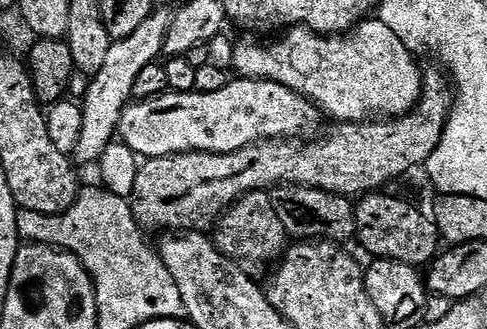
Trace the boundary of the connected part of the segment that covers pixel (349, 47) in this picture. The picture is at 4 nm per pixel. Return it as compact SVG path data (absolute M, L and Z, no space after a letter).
M368 18L353 32L341 36L323 36L321 32L299 26L283 31L271 40L274 40L271 44L240 41L234 48L234 68L238 71L235 73L248 80L271 80L280 86L288 86L288 90L309 100L327 117L335 116L335 121L370 122L375 118L405 116L417 108L422 98L424 72L414 61L415 53L406 48L392 30L388 30L381 18Z

